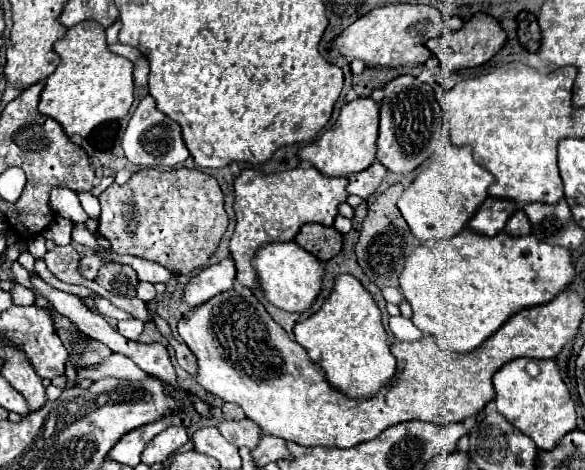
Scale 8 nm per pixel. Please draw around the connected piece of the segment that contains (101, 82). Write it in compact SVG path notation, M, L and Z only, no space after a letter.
M84 20L72 26L66 36L54 44L54 52L60 56L60 64L46 78L40 96L40 112L44 116L60 122L68 136L88 138L96 126L120 120L128 114L134 100L132 62L108 52L106 34L100 24Z

